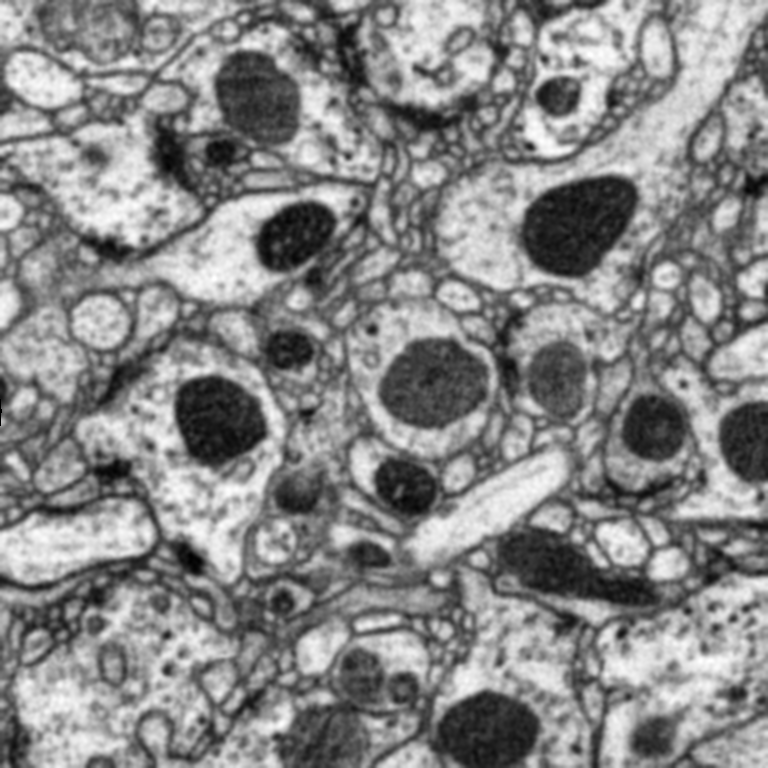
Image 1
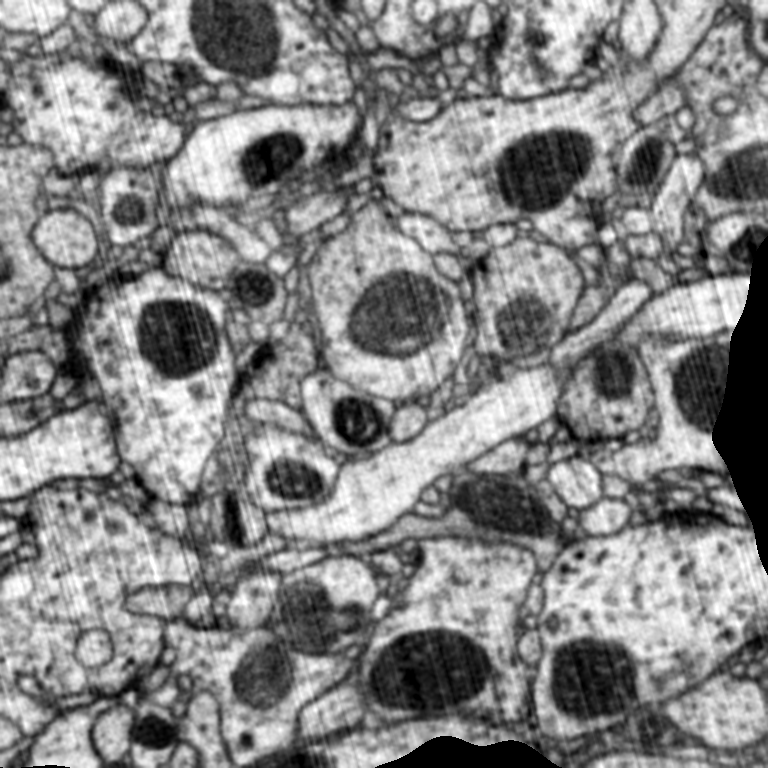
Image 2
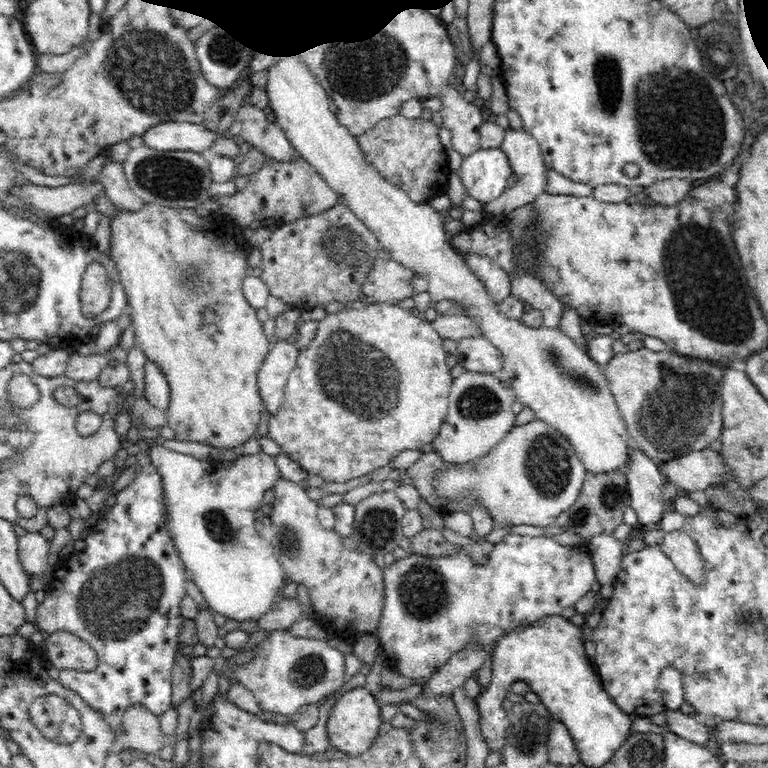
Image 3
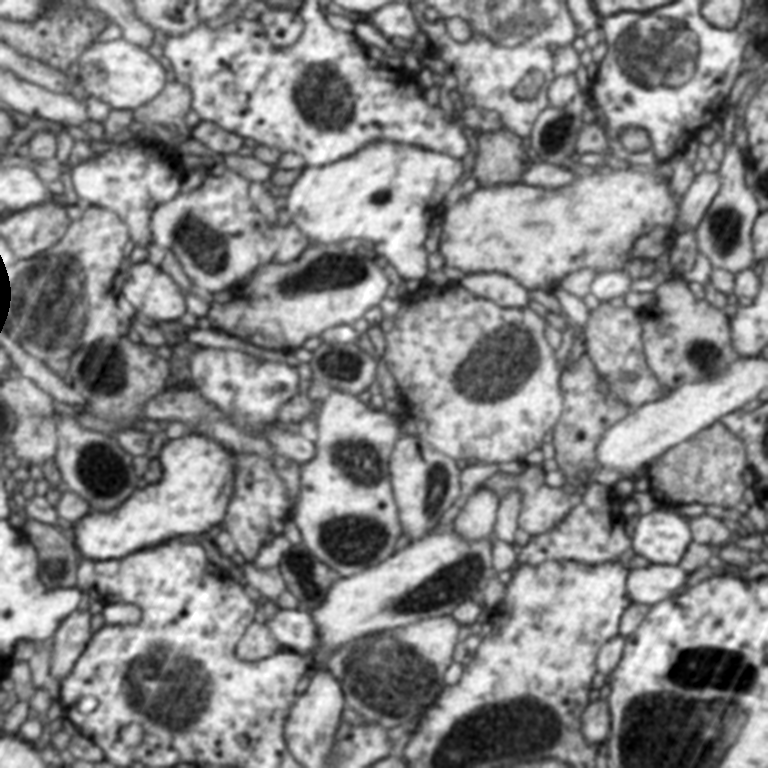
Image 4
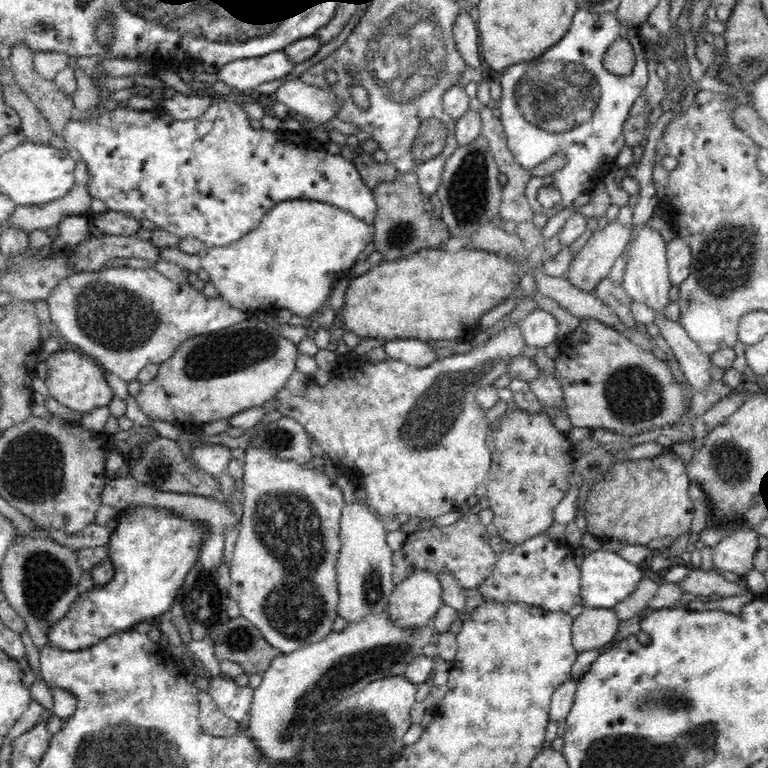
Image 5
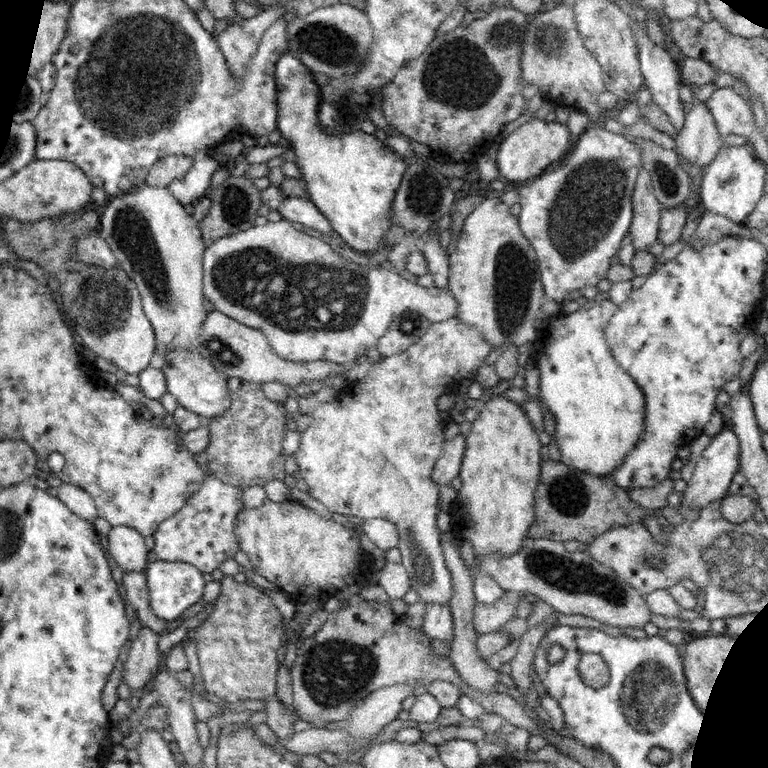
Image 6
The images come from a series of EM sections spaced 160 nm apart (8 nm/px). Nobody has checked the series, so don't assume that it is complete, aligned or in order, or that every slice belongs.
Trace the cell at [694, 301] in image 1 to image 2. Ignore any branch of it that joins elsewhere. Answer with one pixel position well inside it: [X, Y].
[674, 195]

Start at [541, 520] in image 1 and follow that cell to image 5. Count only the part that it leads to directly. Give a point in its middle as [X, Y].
[463, 548]

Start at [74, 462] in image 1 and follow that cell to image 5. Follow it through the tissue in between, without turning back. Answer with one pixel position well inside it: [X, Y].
[153, 550]

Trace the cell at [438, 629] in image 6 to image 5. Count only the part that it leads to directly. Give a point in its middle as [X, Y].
[539, 328]

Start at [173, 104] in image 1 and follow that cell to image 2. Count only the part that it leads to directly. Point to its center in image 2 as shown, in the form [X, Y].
[121, 21]

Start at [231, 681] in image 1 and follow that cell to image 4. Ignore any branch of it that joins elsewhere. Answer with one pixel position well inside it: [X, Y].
[257, 644]

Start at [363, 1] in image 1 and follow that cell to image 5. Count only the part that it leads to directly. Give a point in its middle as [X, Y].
[241, 75]

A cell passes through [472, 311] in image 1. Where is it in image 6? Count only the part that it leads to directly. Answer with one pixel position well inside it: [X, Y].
[448, 465]

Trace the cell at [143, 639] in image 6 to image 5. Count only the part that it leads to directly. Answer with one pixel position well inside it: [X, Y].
[696, 583]

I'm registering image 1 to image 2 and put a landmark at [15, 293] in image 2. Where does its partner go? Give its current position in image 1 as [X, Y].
[56, 376]

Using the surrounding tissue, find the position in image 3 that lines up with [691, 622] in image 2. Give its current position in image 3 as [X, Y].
[604, 36]

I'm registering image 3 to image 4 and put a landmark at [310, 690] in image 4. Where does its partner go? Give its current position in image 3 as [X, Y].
[706, 483]

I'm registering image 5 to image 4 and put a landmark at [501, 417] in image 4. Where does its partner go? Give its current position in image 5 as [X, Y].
[432, 474]

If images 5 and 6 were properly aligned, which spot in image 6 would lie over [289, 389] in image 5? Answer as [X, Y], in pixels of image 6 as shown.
[456, 344]

